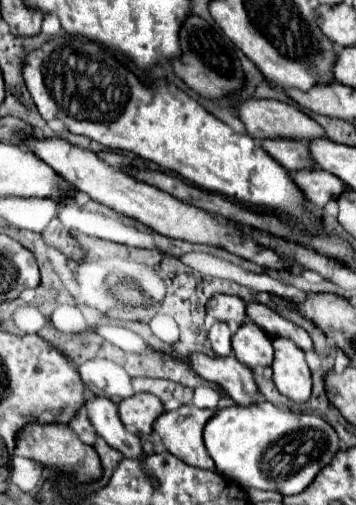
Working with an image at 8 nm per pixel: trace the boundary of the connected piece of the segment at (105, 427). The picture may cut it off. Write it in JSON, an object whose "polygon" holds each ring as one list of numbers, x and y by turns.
{"polygon":[[94,398,86,402,88,418,96,428,98,436,102,436,112,448,122,452,124,458,144,460,140,438,124,428,118,418,118,406,108,398]]}

